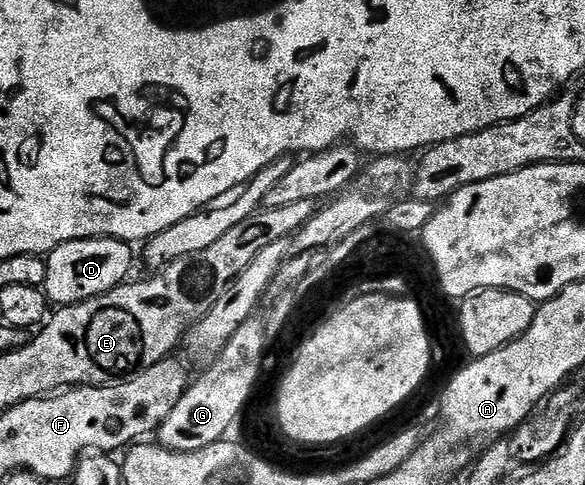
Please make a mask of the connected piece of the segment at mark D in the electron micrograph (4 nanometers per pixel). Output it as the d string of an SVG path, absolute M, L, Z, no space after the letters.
M71 240L47 253L45 296L53 305L63 306L98 298L129 279L132 252L122 240Z

